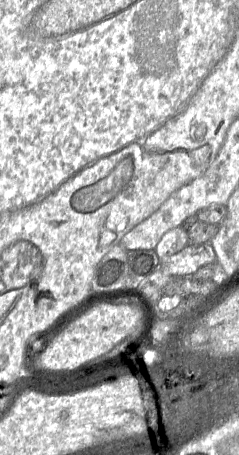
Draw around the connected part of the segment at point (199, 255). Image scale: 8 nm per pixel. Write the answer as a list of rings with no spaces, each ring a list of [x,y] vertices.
[[[211,242],[200,245],[188,244],[167,260],[160,260],[164,272],[173,277],[192,276],[204,265],[216,262]]]

